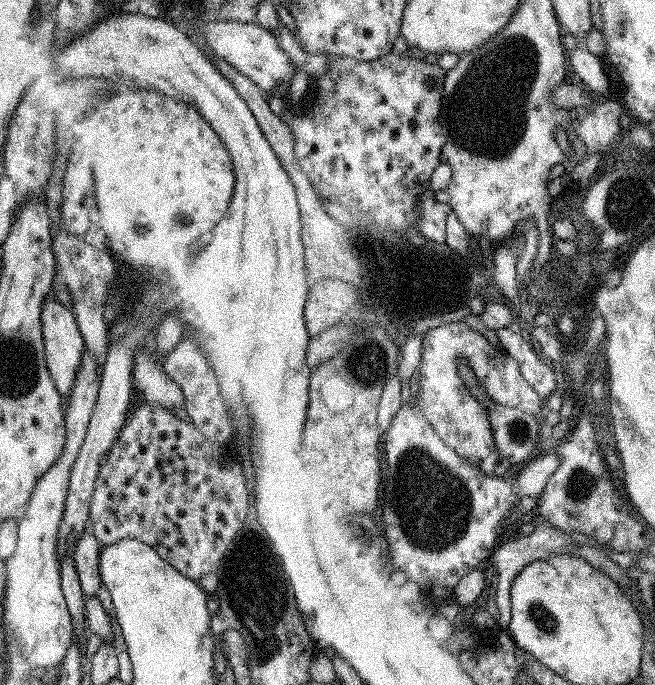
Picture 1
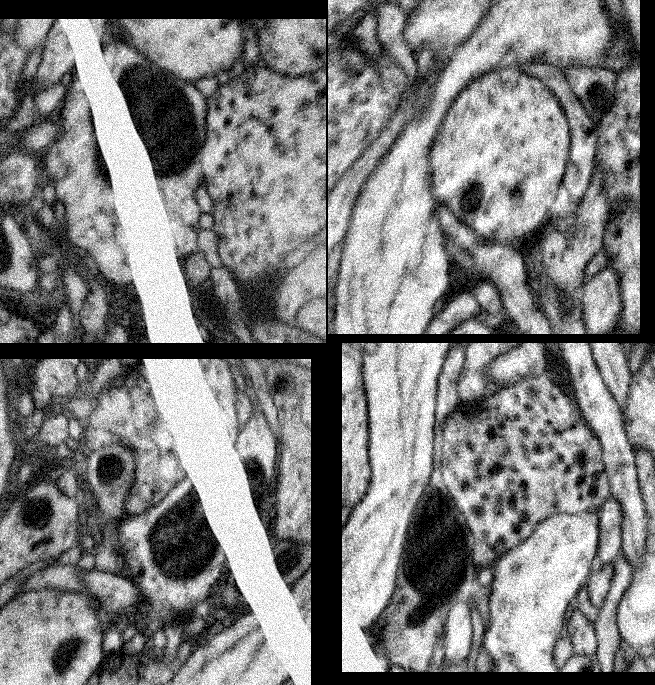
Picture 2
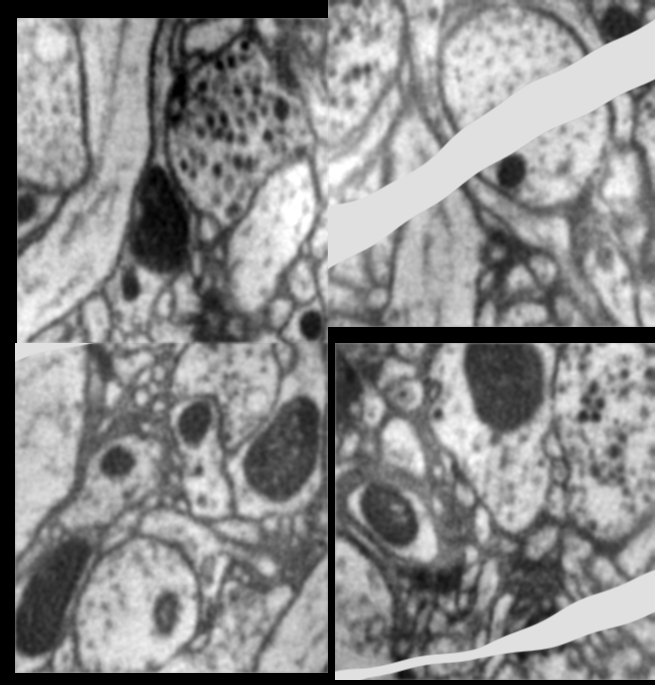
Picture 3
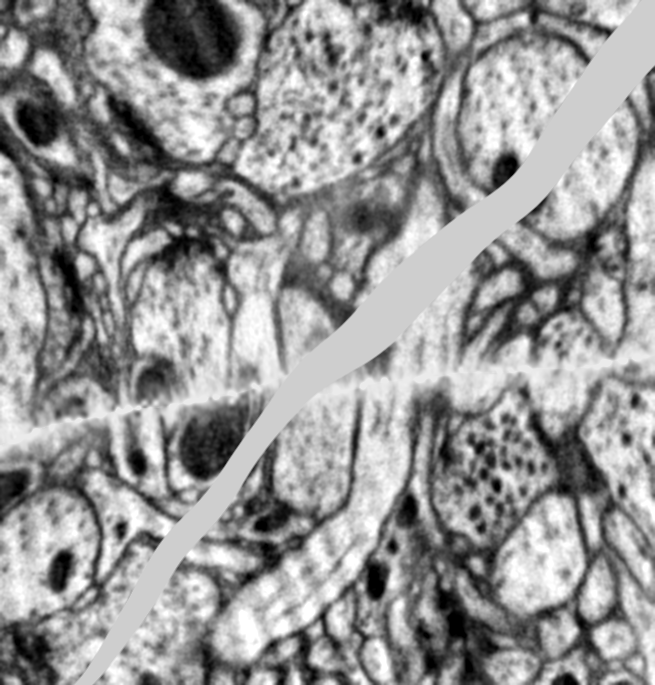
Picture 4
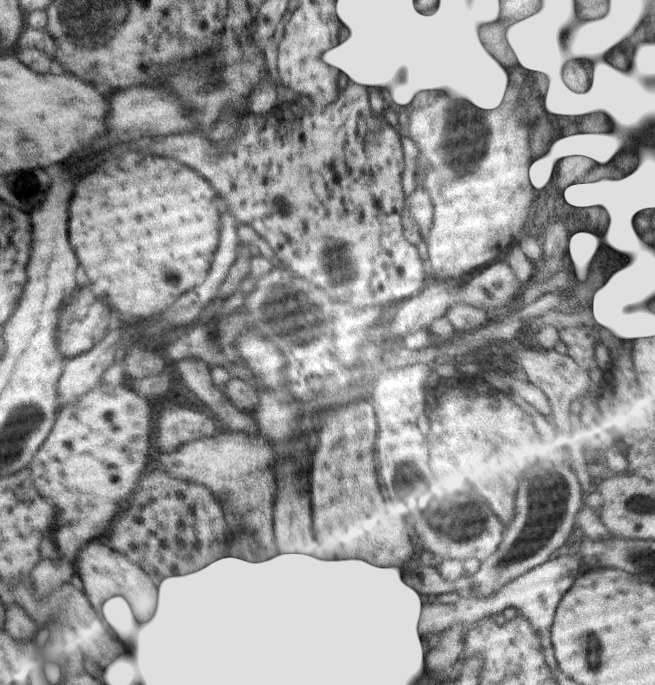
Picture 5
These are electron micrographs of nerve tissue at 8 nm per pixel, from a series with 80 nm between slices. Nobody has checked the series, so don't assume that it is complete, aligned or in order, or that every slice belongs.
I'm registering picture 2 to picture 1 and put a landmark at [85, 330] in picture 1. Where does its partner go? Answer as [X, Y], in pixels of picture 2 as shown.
[570, 305]

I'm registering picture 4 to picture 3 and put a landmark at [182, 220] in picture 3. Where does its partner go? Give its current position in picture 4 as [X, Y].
[430, 538]

